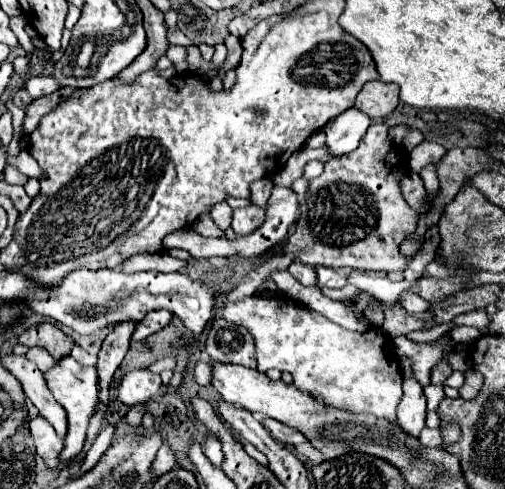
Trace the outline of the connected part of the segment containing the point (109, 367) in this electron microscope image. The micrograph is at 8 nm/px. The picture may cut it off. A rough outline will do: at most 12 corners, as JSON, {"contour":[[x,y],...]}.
{"contour":[[135,322],[113,326],[95,364],[99,404],[109,408],[109,382],[127,354]]}

